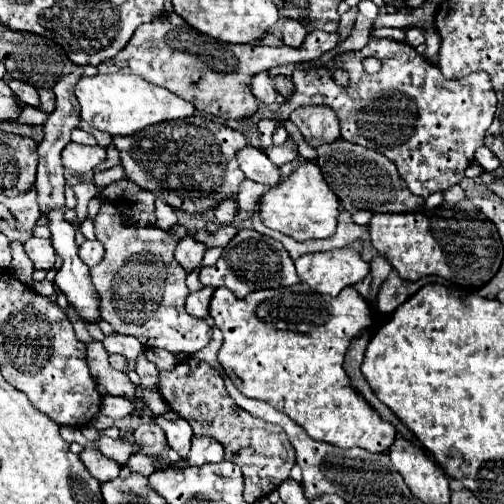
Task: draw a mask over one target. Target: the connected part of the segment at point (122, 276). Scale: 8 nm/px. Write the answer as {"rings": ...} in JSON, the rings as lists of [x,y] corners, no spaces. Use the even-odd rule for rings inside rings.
{"rings":[[[104,201],[98,217],[94,219],[96,239],[102,241],[102,245],[106,249],[104,259],[96,267],[90,269],[90,279],[92,279],[92,285],[94,285],[94,289],[98,293],[98,301],[100,301],[100,317],[104,321],[108,321],[114,331],[134,335],[146,349],[160,347],[170,353],[184,351],[188,355],[200,351],[210,341],[212,325],[208,319],[198,319],[184,309],[184,301],[188,295],[188,287],[184,281],[186,281],[188,273],[174,259],[174,249],[176,249],[178,241],[188,235],[188,231],[182,225],[174,225],[168,231],[158,229],[158,227],[130,227],[124,221],[124,211],[126,211],[124,203]]]}

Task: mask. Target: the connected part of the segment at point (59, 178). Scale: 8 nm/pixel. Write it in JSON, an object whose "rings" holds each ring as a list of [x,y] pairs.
{"rings":[[[80,71],[70,73],[62,77],[54,85],[56,93],[56,109],[50,113],[50,119],[44,123],[44,139],[38,145],[38,175],[36,175],[36,191],[38,191],[38,205],[40,213],[44,215],[46,207],[58,207],[58,203],[64,203],[64,167],[62,167],[62,149],[70,143],[70,131],[80,123],[80,111],[78,111],[78,99],[74,95],[74,87],[80,79]]]}

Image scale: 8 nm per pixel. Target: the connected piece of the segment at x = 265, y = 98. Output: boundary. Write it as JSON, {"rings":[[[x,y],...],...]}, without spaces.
{"rings":[[[258,73],[254,79],[252,79],[252,93],[256,99],[260,99],[262,103],[270,105],[276,101],[276,89],[272,85],[272,79],[270,79],[270,73]]]}

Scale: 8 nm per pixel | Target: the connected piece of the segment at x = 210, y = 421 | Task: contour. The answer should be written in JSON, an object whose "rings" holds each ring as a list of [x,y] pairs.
{"rings":[[[186,359],[170,371],[160,371],[158,391],[168,407],[190,423],[194,435],[200,433],[224,445],[224,459],[236,463],[242,469],[242,475],[246,479],[244,499],[248,503],[266,497],[284,479],[290,477],[290,469],[294,465],[294,447],[290,445],[282,427],[274,427],[262,419],[256,419],[242,407],[234,405],[224,387],[224,379],[208,363]]]}

